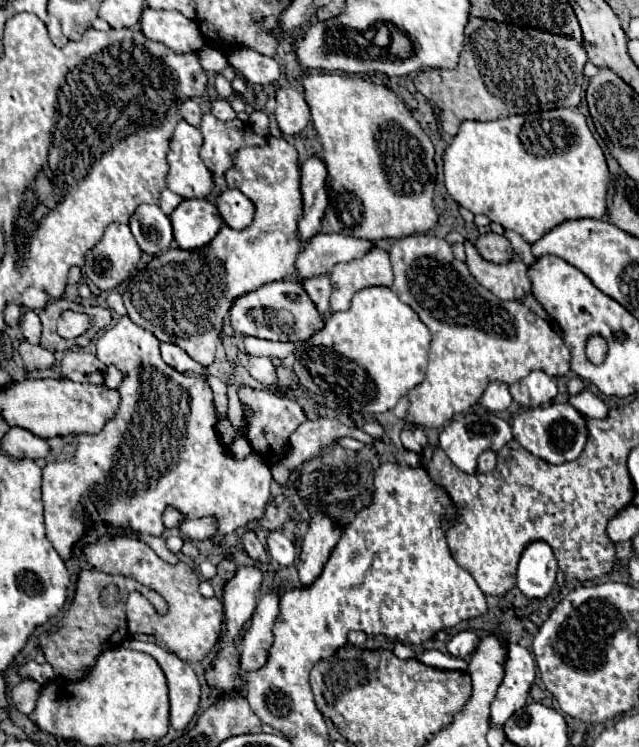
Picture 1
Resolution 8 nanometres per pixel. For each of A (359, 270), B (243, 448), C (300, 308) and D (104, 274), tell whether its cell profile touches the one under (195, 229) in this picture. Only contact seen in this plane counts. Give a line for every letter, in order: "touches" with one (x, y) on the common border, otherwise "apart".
A: apart
B: apart
C: apart
D: apart

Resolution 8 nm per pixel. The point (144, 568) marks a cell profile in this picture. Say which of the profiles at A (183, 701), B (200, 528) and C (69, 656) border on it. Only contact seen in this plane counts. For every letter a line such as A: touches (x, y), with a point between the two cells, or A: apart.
A: touches (174, 653)
B: apart
C: touches (154, 591)

